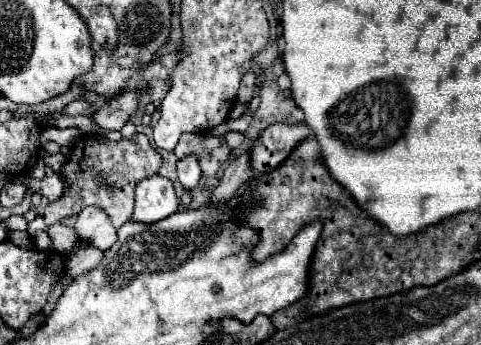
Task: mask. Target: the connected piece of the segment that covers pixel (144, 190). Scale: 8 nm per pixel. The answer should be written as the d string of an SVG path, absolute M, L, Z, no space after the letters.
M153 175L145 177L135 185L135 211L133 221L137 223L157 223L179 209L179 199L175 195L173 181Z

